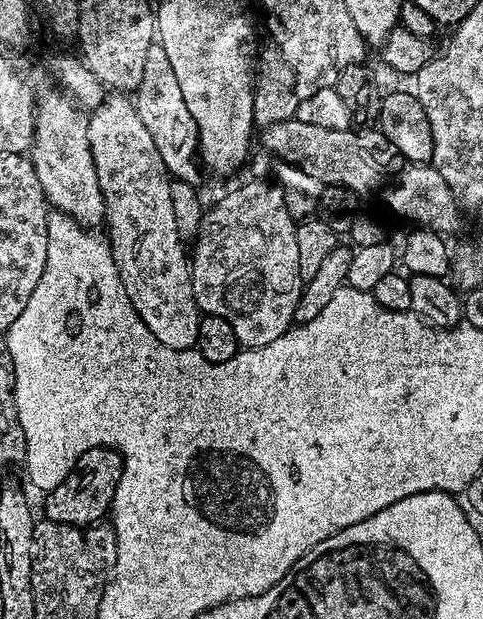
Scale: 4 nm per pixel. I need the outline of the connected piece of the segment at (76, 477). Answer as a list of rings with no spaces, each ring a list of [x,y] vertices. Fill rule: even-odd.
[[[113,447],[88,449],[74,462],[73,469],[45,496],[45,518],[57,523],[67,523],[77,527],[89,527],[103,522],[111,514],[114,505],[116,485],[122,476],[122,454]]]

